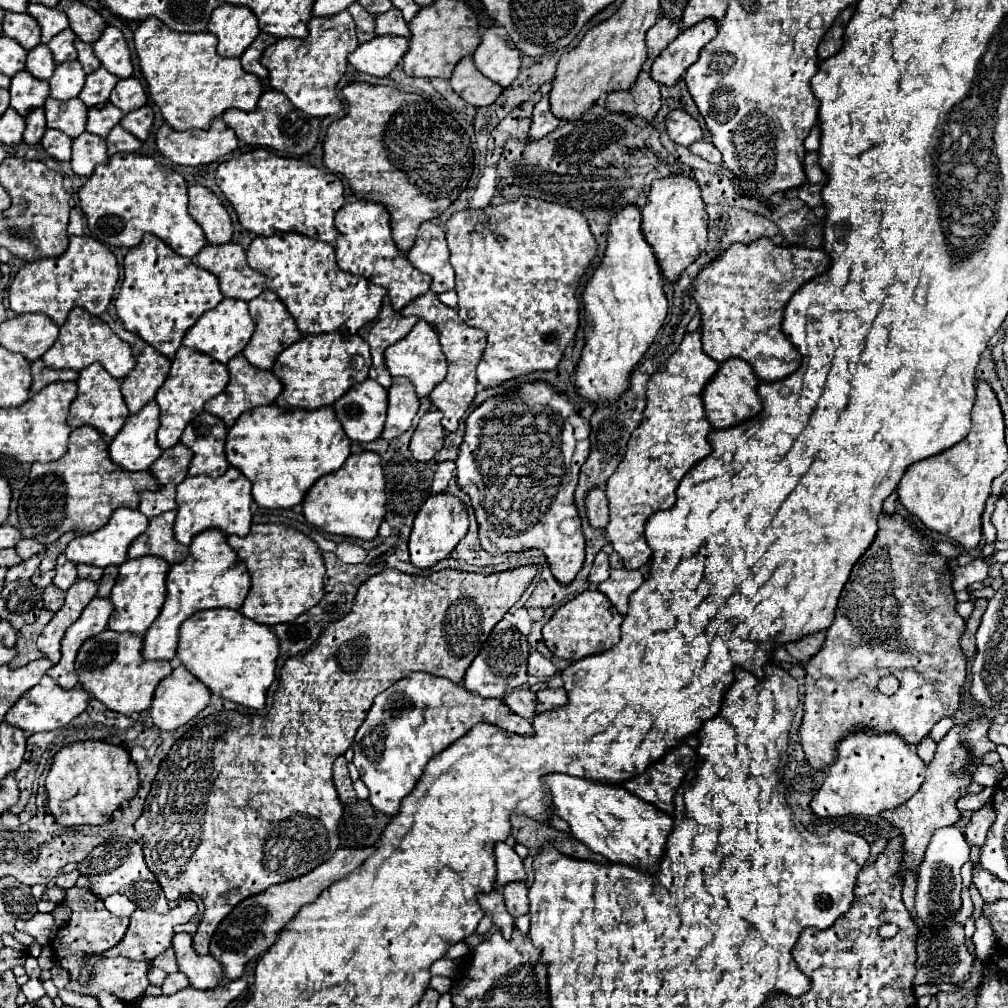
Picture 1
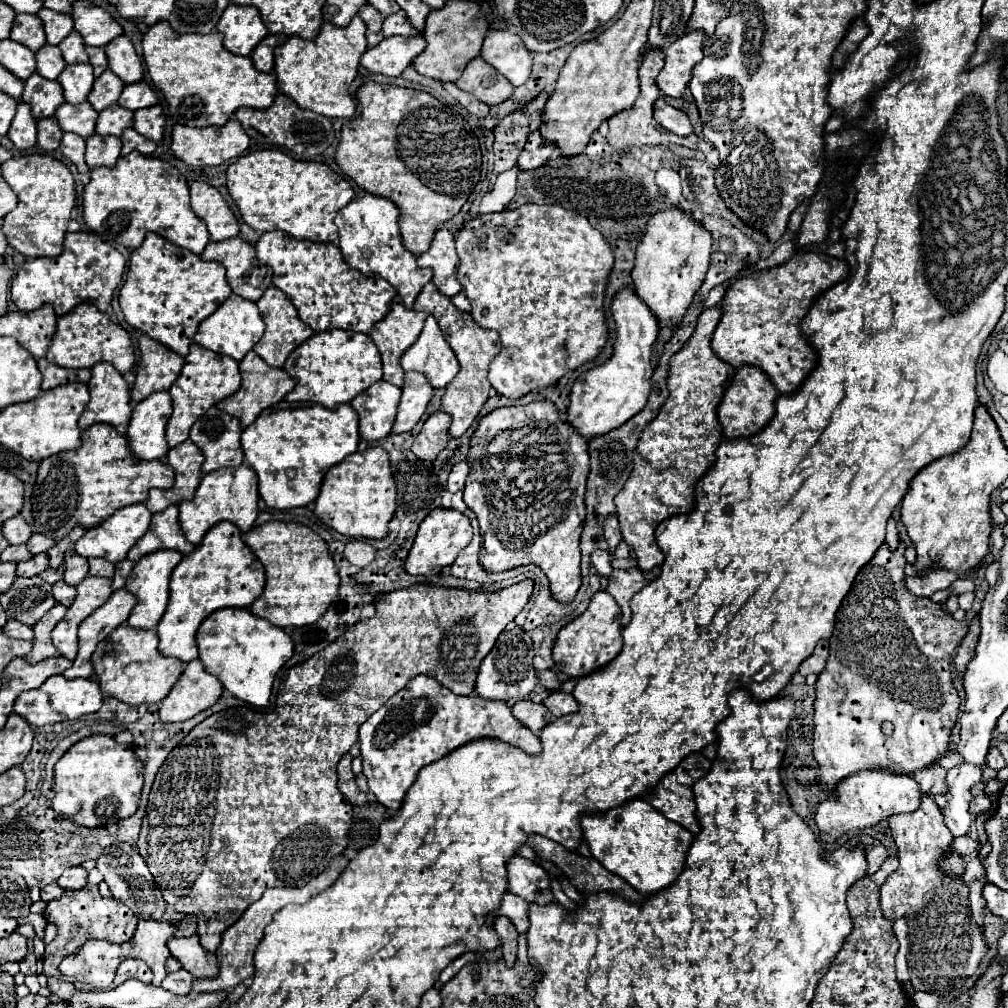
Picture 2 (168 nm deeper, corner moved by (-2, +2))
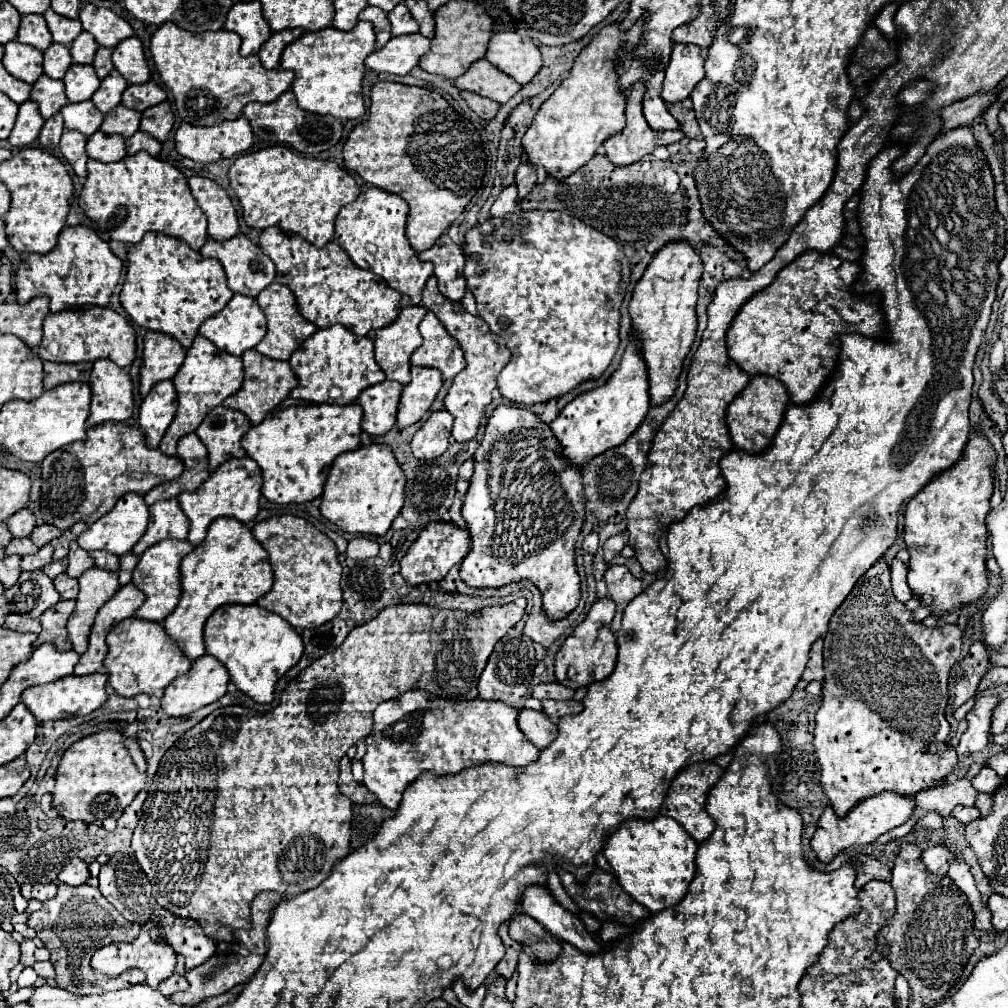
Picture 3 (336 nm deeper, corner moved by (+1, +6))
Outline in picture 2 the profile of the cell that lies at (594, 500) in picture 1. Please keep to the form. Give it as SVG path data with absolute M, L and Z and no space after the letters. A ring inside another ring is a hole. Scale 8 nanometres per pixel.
M615 516L607 518L607 524L605 524L605 540L609 544L609 552L613 554L621 542L621 530L619 530L619 522Z

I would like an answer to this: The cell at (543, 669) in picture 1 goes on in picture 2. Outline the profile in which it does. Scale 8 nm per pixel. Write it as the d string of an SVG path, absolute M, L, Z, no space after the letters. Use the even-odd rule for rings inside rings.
M539 672L537 676L539 676L541 684L545 686L545 690L549 690L549 692L559 692L561 690L561 682L559 682L555 672Z

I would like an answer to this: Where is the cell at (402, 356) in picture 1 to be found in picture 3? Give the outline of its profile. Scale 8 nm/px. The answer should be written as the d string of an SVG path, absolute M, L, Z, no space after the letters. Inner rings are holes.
M426 312L424 320L420 322L420 334L424 344L412 354L412 366L436 368L444 380L454 378L466 366L460 344L446 332L434 312Z

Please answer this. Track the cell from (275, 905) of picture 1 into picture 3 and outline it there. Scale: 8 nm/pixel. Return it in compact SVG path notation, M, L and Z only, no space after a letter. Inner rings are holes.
M262 892L260 896L256 896L252 900L250 906L250 930L234 930L234 940L232 942L218 942L216 954L204 962L202 966L188 970L186 972L186 980L190 982L188 990L184 992L176 992L170 1000L182 1006L190 1006L196 1004L200 1000L206 1000L210 996L218 996L222 992L228 992L232 986L240 984L240 982L248 982L252 978L252 974L260 968L260 964L264 962L264 954L266 954L266 926L270 920L270 912L272 908L282 900L282 896L278 892Z

